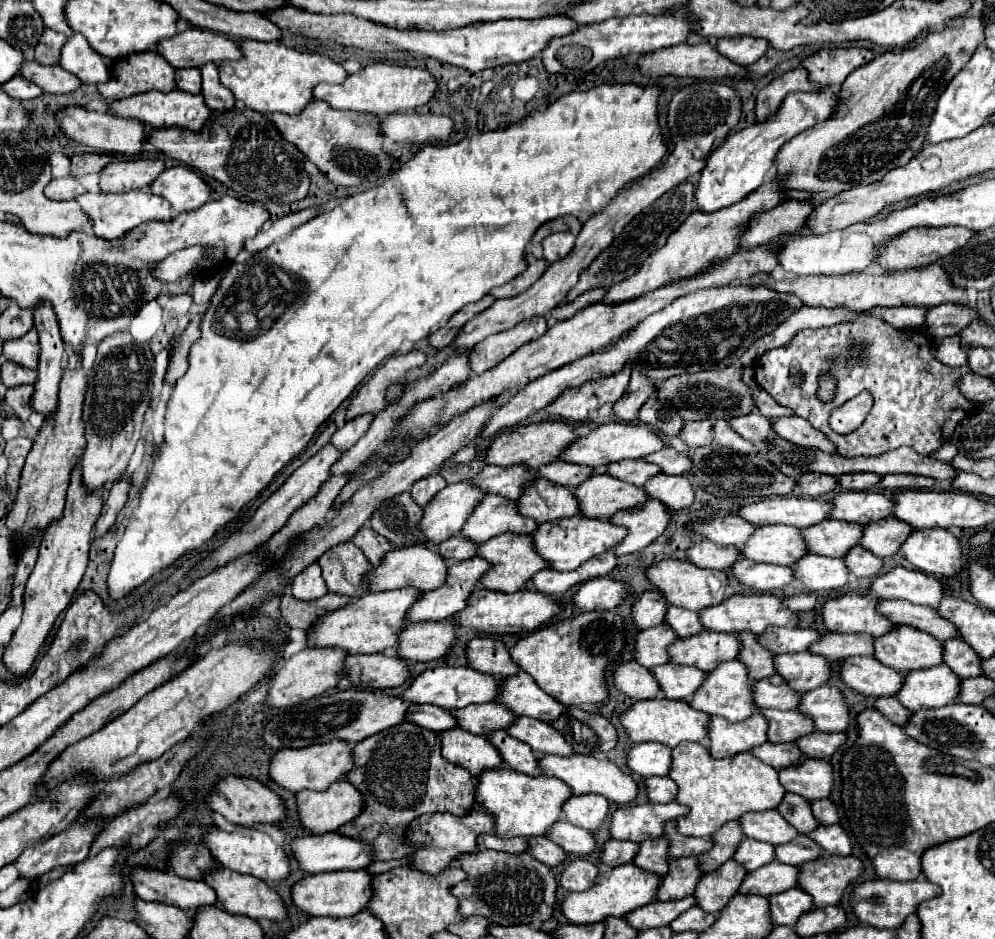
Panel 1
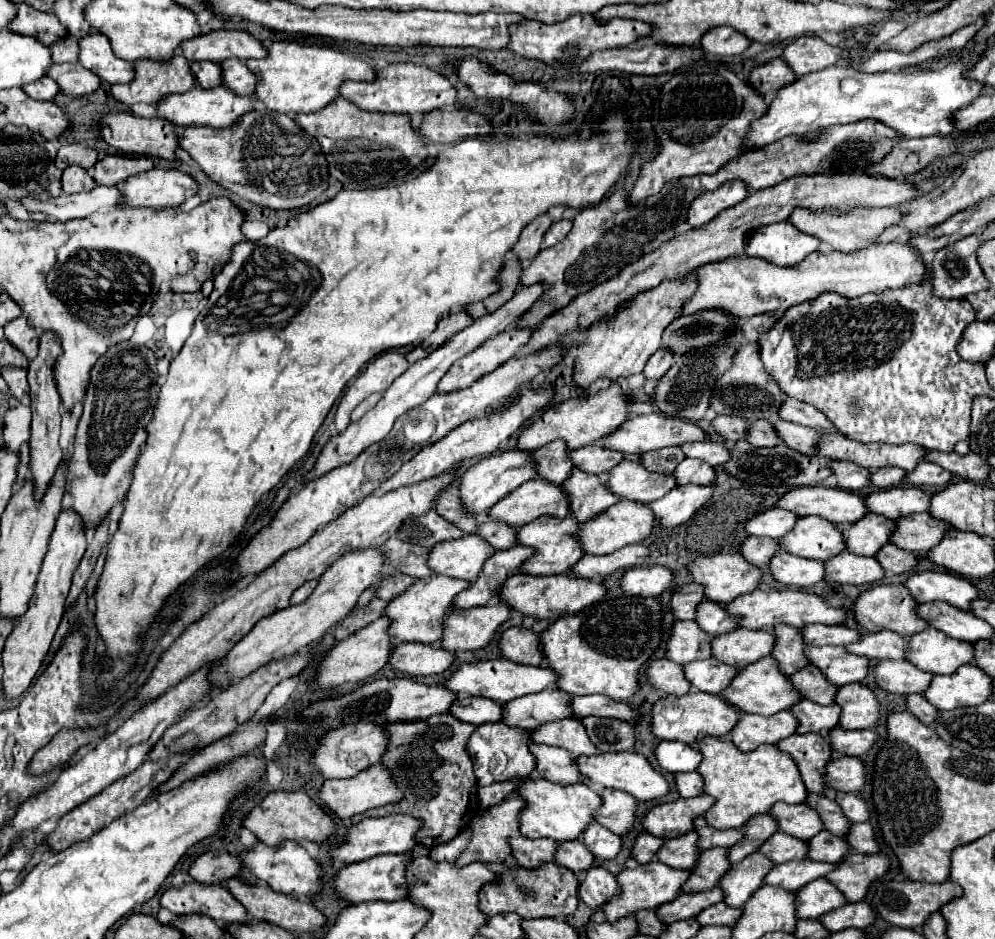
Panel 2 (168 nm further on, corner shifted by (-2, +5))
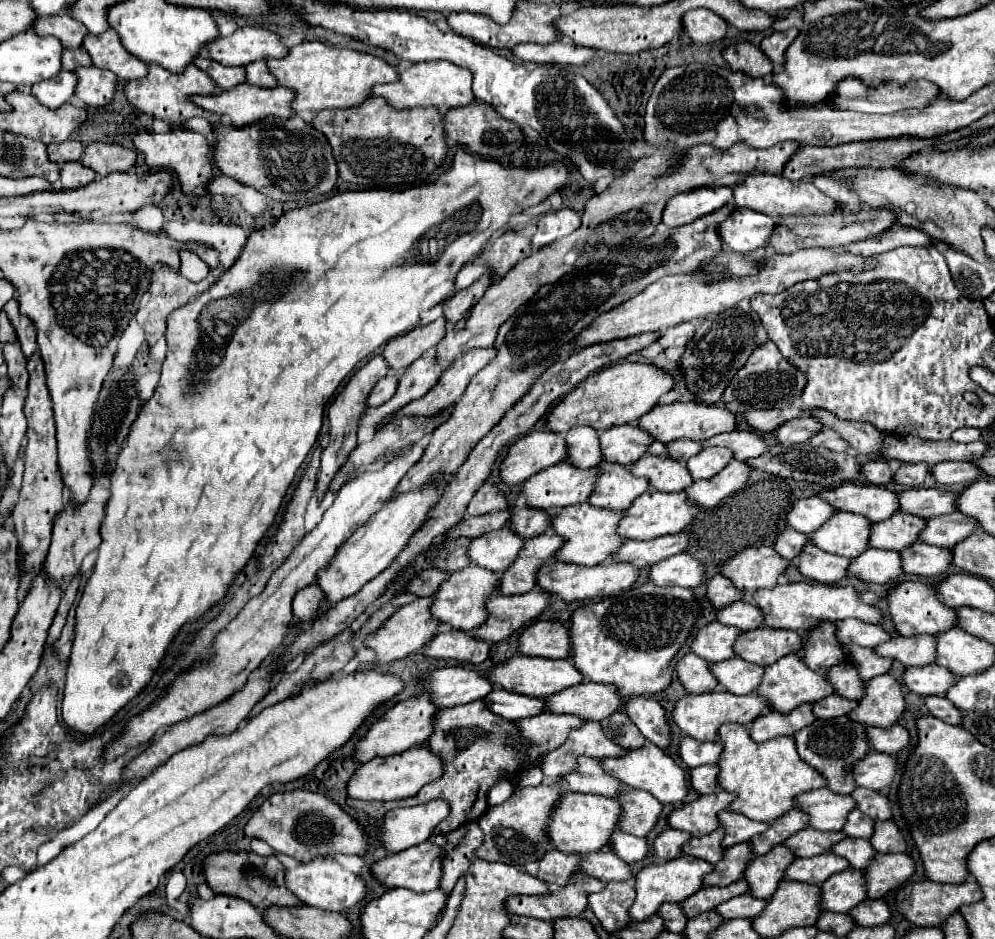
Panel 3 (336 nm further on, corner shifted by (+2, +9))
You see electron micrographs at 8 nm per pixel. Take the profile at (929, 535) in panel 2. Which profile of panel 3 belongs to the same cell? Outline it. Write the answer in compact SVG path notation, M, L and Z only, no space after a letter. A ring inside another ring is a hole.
M955 511L951 515L933 517L931 523L927 523L927 531L923 531L921 541L937 545L937 547L949 547L951 549L959 541L963 541L971 533L975 533L977 529L979 529L979 523L973 517Z

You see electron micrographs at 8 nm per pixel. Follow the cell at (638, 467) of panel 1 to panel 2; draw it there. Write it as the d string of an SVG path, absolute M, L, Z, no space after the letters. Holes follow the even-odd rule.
M665 447L657 451L647 451L641 455L641 465L651 473L673 473L675 467L685 459L679 447Z

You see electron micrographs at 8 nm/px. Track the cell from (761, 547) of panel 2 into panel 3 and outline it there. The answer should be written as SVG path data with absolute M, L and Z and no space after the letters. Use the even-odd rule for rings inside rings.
M787 529L777 537L775 551L779 551L779 555L783 555L785 559L795 561L807 543L809 543L809 535L803 535L795 529Z

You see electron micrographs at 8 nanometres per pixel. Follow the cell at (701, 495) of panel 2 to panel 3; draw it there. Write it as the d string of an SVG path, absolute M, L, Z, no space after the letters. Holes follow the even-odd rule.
M733 459L721 473L707 481L695 481L689 489L687 495L699 503L699 507L715 507L719 505L725 497L741 491L751 475L753 467L745 461Z

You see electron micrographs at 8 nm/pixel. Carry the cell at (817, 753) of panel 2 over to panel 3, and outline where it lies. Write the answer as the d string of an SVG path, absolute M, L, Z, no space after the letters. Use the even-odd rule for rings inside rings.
M835 717L835 719L817 719L811 727L805 727L803 731L795 733L795 743L799 749L799 755L811 763L817 771L823 771L827 775L827 787L839 793L851 793L855 791L855 781L845 779L851 771L851 767L863 759L867 753L873 751L869 739L867 739L867 727L863 723L857 723L849 717Z

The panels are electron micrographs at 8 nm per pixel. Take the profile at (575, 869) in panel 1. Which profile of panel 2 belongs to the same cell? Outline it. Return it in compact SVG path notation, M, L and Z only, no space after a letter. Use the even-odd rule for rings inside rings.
M599 865L585 871L585 875L579 883L579 897L593 911L599 911L601 905L607 899L611 899L611 895L615 895L615 893L619 893L619 887L615 883L615 875Z

